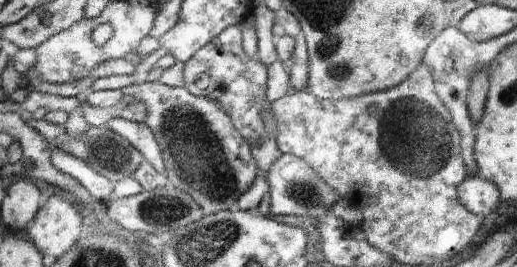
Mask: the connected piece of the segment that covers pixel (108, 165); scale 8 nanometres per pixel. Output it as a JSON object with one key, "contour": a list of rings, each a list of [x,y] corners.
{"contour":[[[28,116],[28,122],[31,127],[38,129],[47,141],[51,144],[52,151],[60,149],[76,155],[79,159],[83,158],[91,167],[102,173],[105,177],[112,179],[114,182],[123,179],[123,177],[135,177],[135,173],[143,167],[143,163],[147,161],[147,157],[143,157],[143,153],[139,153],[139,149],[135,145],[131,145],[131,141],[127,141],[127,137],[123,137],[121,133],[117,133],[115,129],[109,127],[91,127],[87,133],[82,136],[73,137],[66,126],[62,126],[53,122],[38,120]]]}

